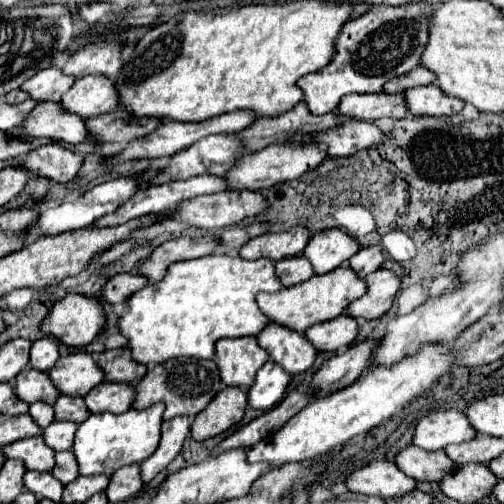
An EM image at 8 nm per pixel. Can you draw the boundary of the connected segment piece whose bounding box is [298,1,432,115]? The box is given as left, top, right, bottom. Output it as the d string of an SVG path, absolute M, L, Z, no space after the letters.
M404 3L398 7L378 5L358 19L348 21L338 39L334 59L320 71L304 75L298 85L304 89L304 101L314 115L336 111L340 99L348 93L380 93L392 79L420 65L430 35L430 3Z

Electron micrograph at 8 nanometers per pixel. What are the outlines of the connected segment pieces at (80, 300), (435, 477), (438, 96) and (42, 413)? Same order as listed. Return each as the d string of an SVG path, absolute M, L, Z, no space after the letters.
M66 295L54 303L40 323L40 331L68 347L88 345L104 327L104 313L96 299Z
M408 445L396 455L396 465L418 481L440 481L454 469L454 463L444 451L426 451L414 445Z
M424 85L404 93L410 113L416 117L450 117L464 109L464 101L456 97L448 97L442 93L438 85Z
M32 403L30 405L30 417L34 419L34 423L38 423L38 427L48 427L52 421L54 421L54 409L52 405L46 405L46 403Z

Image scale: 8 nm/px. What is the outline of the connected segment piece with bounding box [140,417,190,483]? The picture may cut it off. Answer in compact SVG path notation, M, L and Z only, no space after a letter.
M174 417L162 423L162 437L158 449L140 463L140 477L144 483L152 481L166 465L180 453L186 435L190 433L190 419Z

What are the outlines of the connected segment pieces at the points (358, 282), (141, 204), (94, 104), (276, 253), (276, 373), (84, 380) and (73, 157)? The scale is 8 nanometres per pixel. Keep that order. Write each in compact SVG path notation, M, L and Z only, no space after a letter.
M342 265L326 275L314 275L308 281L304 281L302 285L294 285L294 287L282 289L278 293L258 293L256 303L270 321L274 321L282 327L288 327L296 333L302 333L304 329L308 329L314 323L328 321L328 319L342 315L344 309L352 301L362 297L364 293L366 293L366 283L362 279L358 279L358 275L354 275L354 271L350 271L350 267Z
M196 175L190 179L178 179L178 181L168 181L162 185L152 185L148 189L138 191L138 195L134 195L134 199L126 201L122 207L118 207L118 211L114 211L114 215L106 215L102 219L98 219L94 223L94 227L108 227L108 225L120 225L126 223L130 219L136 217L144 217L148 213L162 213L162 211L172 211L172 207L176 207L178 203L186 201L186 199L194 199L198 195L210 195L210 193L220 193L220 191L228 191L228 181L220 179L216 175Z
M86 75L62 97L62 105L82 119L110 113L120 105L120 95L112 79L104 75Z
M292 227L288 231L264 233L250 239L242 249L240 257L246 259L270 259L280 261L288 257L298 257L310 239L310 231L306 227Z
M266 361L258 369L252 387L248 387L248 405L252 409L262 411L272 409L284 397L284 391L290 385L290 381L292 377L282 373L282 367L278 367L278 363Z
M86 351L60 357L48 371L48 377L58 393L70 397L84 397L92 387L104 381L100 367L96 367L92 355Z
M46 145L26 155L24 167L28 167L36 175L50 177L58 183L68 183L78 175L82 163L84 163L84 155L66 151L64 147Z

